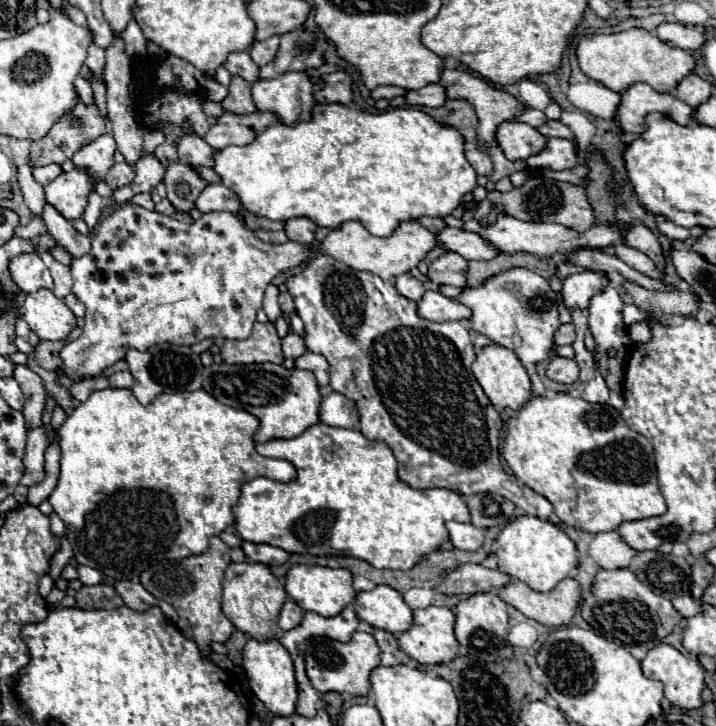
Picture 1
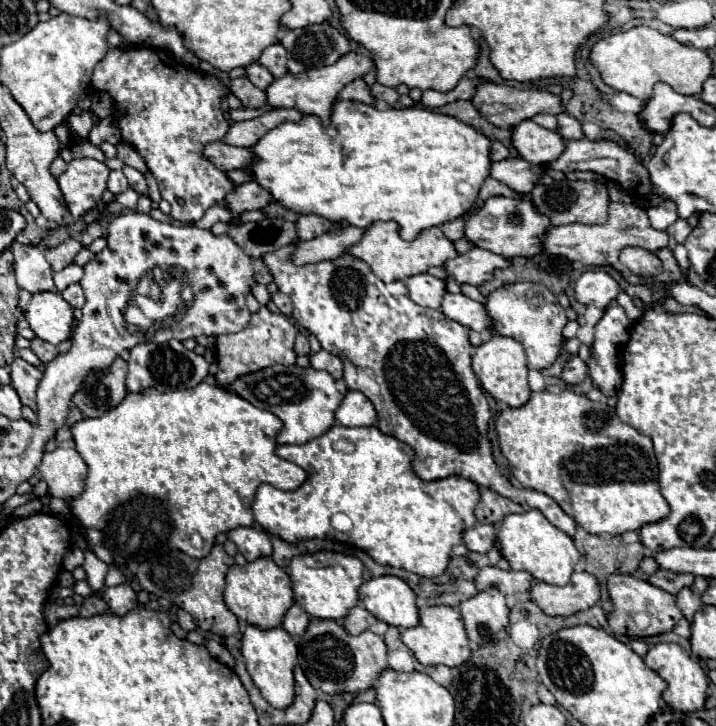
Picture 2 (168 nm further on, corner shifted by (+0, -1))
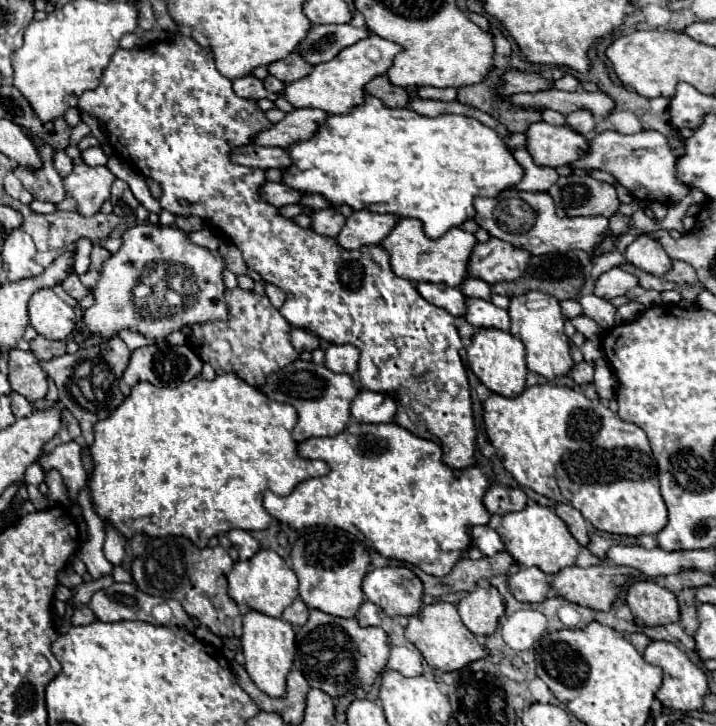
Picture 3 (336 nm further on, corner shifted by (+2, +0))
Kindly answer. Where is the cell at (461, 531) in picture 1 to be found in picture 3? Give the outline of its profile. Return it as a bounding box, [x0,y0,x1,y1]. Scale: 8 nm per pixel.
[472,526,504,556]

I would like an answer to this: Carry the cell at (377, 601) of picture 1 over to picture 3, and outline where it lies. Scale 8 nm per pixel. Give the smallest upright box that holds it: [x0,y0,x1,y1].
[362,566,422,618]

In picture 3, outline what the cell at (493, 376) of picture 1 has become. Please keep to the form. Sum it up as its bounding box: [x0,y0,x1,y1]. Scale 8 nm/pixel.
[468,328,526,398]

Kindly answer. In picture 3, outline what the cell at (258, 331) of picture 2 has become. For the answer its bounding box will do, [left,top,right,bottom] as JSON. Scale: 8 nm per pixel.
[188,290,298,386]

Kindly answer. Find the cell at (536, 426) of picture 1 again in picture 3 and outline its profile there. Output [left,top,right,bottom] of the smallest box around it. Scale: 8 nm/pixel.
[484,384,668,536]

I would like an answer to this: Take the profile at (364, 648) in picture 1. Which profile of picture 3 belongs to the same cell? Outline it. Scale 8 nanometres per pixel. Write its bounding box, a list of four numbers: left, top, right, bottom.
[294,610,390,698]

